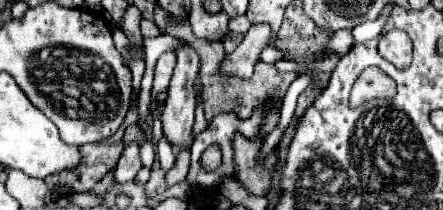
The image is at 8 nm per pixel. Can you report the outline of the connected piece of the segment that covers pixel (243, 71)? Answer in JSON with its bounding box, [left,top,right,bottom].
[220,25,270,79]

